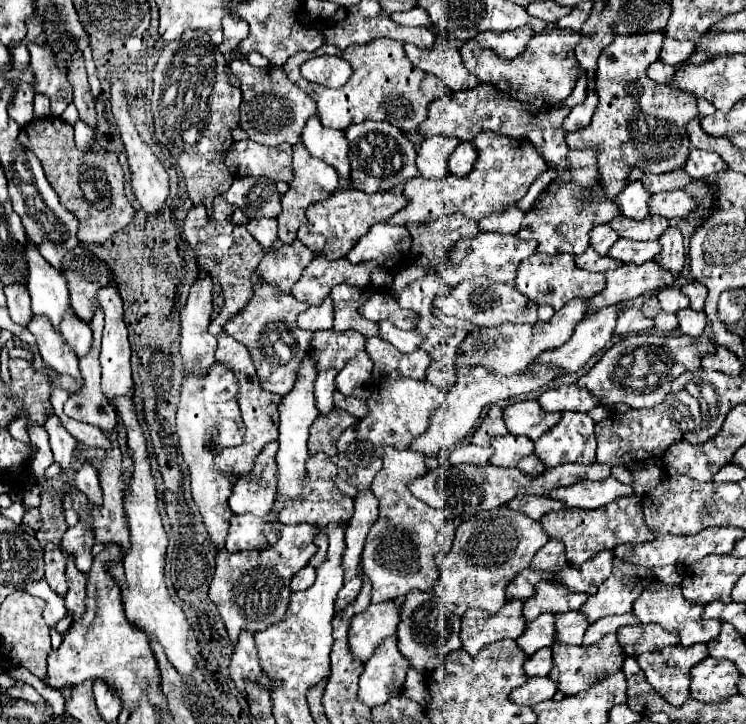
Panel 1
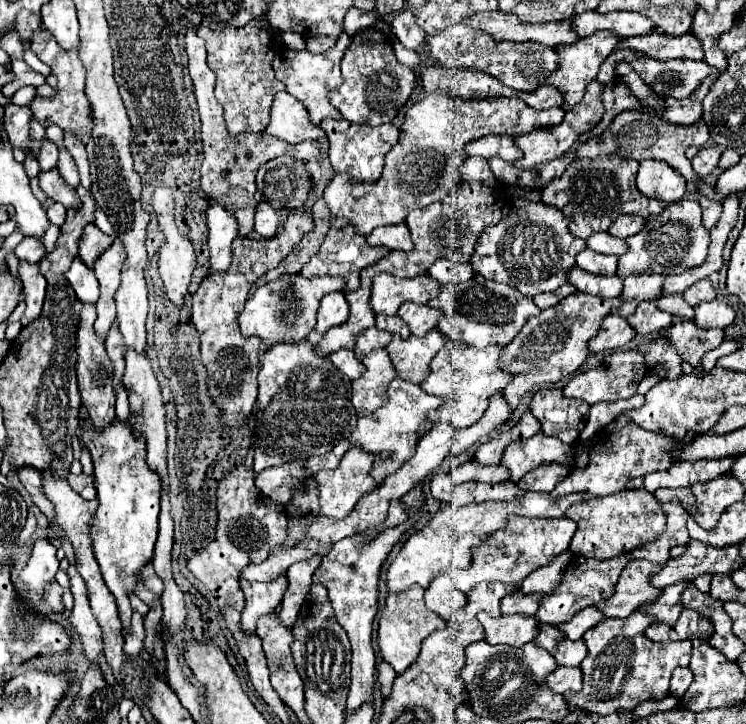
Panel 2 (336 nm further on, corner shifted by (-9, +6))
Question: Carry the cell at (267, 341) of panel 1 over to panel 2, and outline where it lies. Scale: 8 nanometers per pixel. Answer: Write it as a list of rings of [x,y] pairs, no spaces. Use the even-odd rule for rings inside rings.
[[[287,275],[287,281],[277,279],[273,283],[265,283],[259,287],[253,297],[247,299],[245,309],[239,315],[241,335],[257,335],[267,347],[285,341],[297,343],[307,339],[307,335],[315,327],[315,315],[319,309],[319,301],[323,295],[333,291],[343,291],[345,281],[341,277],[303,277],[303,275]]]

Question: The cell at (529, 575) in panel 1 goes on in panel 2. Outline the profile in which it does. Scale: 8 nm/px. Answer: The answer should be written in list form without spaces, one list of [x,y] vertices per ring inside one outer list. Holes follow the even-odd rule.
[[[521,591],[507,595],[501,599],[501,613],[521,613],[521,615],[535,615],[537,607],[541,603],[541,593],[537,595],[525,595]]]

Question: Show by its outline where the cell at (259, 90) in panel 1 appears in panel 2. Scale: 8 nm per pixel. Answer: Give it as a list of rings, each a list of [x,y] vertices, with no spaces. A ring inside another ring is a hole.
[[[291,95],[275,97],[271,107],[271,123],[265,131],[287,143],[317,141],[325,137],[325,131],[319,125],[311,125],[305,105]]]

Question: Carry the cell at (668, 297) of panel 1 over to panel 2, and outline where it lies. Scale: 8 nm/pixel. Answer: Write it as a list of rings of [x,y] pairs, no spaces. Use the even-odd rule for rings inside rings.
[[[665,295],[665,297],[657,297],[655,299],[657,307],[665,313],[671,313],[671,315],[679,315],[679,317],[687,317],[687,319],[693,319],[693,307],[685,303],[683,295]]]

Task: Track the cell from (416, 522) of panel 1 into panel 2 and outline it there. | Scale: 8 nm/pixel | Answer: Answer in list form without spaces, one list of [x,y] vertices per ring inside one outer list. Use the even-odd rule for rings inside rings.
[[[449,573],[439,575],[425,591],[427,609],[443,617],[445,621],[449,621],[459,609],[463,609],[465,603],[467,603],[467,595],[453,585]]]

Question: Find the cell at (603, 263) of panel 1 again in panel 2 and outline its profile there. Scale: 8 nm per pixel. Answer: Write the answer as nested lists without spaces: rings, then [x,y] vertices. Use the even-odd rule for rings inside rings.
[[[585,249],[577,255],[575,265],[595,275],[613,275],[617,271],[617,257],[601,255],[601,253],[593,253],[591,249]]]

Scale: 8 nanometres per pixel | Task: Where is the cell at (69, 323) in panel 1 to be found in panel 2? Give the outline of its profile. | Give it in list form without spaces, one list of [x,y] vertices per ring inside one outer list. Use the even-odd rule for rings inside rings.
[[[73,259],[71,269],[65,273],[65,277],[69,279],[71,287],[77,293],[77,299],[83,303],[91,303],[95,305],[99,299],[99,283],[97,277],[93,275],[93,271],[89,267],[85,267],[85,263],[81,263],[81,259]]]

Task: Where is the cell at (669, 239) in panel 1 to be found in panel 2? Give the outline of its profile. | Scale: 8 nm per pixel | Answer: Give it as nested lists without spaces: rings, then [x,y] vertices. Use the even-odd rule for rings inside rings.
[[[631,275],[625,277],[625,289],[623,289],[623,305],[619,309],[613,309],[611,313],[629,317],[633,315],[635,307],[641,301],[647,299],[657,299],[661,295],[661,285],[663,285],[663,275]]]

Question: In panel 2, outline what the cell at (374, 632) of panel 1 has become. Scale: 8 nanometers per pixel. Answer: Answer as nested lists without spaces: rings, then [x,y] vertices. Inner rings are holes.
[[[529,491],[513,501],[485,501],[479,505],[467,505],[461,509],[455,509],[451,505],[443,505],[433,519],[417,533],[413,533],[409,537],[409,541],[401,547],[401,551],[397,553],[397,557],[391,561],[389,569],[387,569],[387,589],[389,593],[397,593],[397,591],[405,591],[411,585],[421,585],[423,589],[429,587],[429,583],[439,575],[439,573],[447,573],[447,571],[455,571],[455,569],[465,569],[471,563],[471,549],[477,547],[481,541],[489,539],[489,535],[493,535],[495,531],[499,531],[501,527],[505,527],[507,517],[509,515],[527,515],[527,517],[565,517],[565,511],[573,505],[579,503],[585,495],[563,495],[563,497],[553,497],[551,493],[545,491]]]

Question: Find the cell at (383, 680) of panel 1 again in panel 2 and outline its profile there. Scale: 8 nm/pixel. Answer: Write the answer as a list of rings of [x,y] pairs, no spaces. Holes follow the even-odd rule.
[[[409,587],[409,591],[403,591],[399,595],[389,595],[385,609],[379,619],[379,649],[383,659],[395,669],[395,673],[403,673],[419,655],[423,639],[427,639],[433,631],[445,627],[445,621],[431,613],[423,603],[423,587]]]

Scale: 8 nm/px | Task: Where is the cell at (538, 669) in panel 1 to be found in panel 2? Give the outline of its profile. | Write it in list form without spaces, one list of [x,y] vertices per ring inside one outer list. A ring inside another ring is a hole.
[[[539,623],[539,635],[533,639],[533,643],[549,651],[559,665],[579,667],[587,655],[587,647],[583,639],[571,641],[565,637],[565,633],[559,627],[553,627],[547,623]]]

